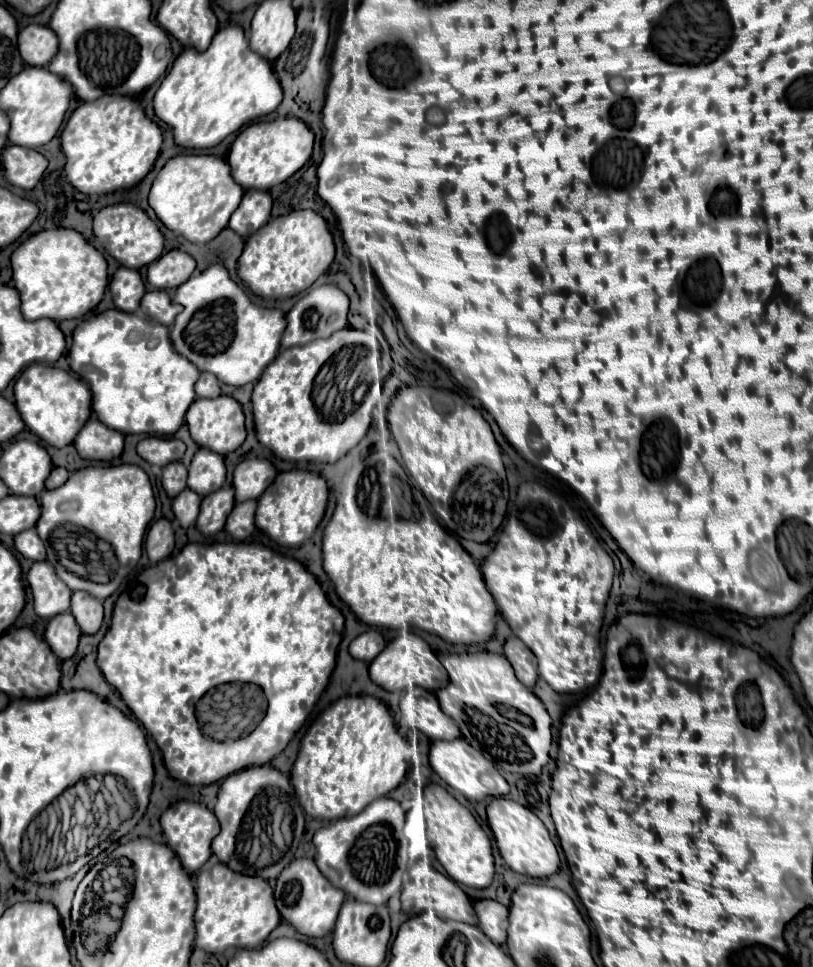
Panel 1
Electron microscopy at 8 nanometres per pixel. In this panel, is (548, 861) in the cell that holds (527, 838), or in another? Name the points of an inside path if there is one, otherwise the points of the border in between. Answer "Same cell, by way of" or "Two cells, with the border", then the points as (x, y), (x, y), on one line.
Same cell, by way of (525, 845), (547, 862)

